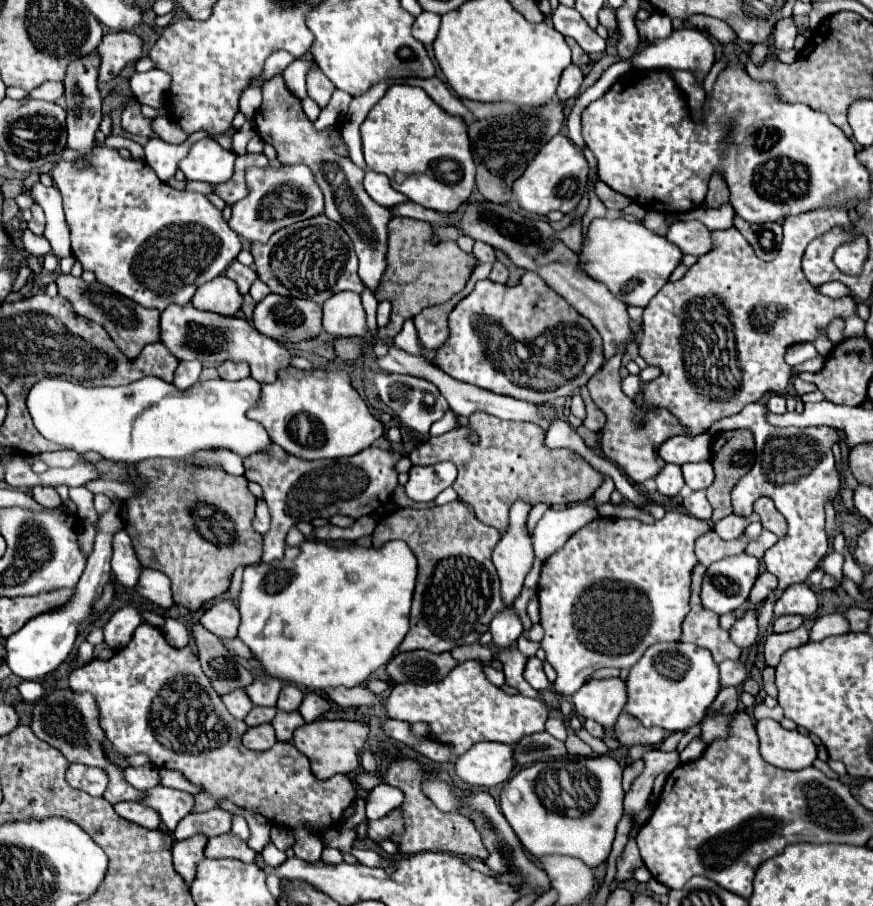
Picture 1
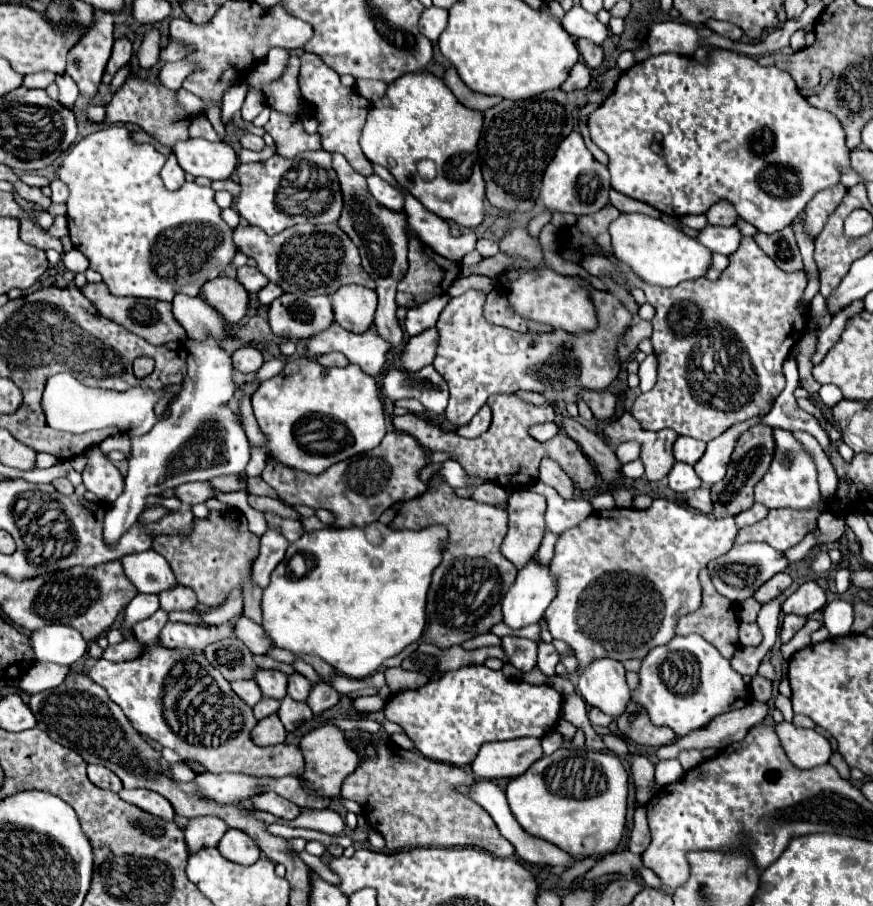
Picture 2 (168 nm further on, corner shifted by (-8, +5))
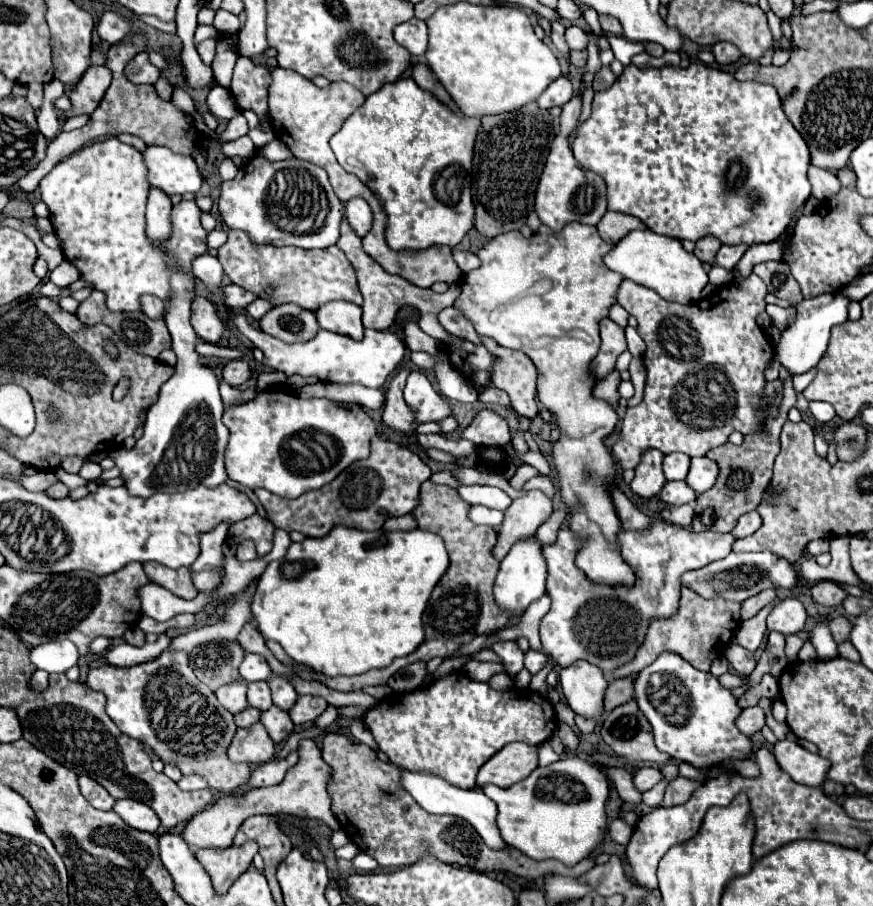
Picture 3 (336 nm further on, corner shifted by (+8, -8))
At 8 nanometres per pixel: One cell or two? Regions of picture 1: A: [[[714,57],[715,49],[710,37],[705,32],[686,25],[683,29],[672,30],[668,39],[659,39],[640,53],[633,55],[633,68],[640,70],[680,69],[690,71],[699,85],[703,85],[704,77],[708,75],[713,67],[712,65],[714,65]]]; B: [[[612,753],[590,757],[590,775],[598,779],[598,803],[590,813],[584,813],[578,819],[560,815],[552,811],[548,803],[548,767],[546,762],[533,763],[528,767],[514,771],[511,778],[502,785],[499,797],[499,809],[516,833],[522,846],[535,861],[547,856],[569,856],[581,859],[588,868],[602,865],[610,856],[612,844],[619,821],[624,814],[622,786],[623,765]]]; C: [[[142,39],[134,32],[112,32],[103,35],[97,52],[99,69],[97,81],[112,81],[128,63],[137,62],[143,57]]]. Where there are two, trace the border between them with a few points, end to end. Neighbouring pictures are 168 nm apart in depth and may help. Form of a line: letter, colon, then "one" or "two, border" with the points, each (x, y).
A: one
B: one
C: one

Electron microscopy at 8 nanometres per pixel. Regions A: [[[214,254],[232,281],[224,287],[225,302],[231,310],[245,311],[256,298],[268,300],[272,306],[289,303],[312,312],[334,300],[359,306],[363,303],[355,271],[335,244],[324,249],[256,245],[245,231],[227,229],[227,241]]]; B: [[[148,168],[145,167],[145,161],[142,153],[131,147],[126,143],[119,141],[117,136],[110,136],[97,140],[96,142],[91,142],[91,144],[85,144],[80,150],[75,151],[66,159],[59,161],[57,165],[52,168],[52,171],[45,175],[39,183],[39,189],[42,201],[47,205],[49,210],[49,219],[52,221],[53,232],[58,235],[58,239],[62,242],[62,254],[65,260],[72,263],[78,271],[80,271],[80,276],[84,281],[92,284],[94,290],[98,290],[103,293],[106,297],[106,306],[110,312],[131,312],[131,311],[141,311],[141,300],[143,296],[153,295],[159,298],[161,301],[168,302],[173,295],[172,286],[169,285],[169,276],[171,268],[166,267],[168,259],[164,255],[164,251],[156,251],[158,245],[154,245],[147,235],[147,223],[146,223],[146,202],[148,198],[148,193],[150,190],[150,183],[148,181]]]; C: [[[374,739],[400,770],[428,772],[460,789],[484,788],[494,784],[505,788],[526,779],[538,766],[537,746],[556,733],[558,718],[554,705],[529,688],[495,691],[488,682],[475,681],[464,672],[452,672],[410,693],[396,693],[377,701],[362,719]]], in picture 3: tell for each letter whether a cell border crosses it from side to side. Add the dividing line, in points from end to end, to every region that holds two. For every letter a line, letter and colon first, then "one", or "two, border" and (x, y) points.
A: two, border (232, 284), (239, 284), (257, 297)
B: one
C: two, border (536, 746), (523, 741), (508, 742), (477, 770), (475, 787)

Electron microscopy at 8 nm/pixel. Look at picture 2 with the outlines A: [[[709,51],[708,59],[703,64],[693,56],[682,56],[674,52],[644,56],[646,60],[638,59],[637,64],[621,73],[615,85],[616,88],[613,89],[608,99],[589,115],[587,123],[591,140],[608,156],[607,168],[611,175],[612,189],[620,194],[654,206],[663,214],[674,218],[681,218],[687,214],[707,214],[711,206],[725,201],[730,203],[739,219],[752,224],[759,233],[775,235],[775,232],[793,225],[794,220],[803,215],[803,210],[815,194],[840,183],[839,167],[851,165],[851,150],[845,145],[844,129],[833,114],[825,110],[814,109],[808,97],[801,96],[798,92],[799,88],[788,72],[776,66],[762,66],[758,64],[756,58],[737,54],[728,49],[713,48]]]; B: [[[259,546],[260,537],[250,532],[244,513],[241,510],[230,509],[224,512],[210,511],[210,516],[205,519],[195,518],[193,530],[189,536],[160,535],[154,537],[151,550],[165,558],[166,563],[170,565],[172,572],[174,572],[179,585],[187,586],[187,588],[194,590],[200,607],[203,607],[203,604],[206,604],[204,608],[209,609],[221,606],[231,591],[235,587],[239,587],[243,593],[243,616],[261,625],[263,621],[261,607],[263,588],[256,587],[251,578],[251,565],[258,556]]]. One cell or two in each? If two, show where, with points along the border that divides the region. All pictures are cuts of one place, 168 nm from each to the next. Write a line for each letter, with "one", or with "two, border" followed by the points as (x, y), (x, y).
A: one
B: one

